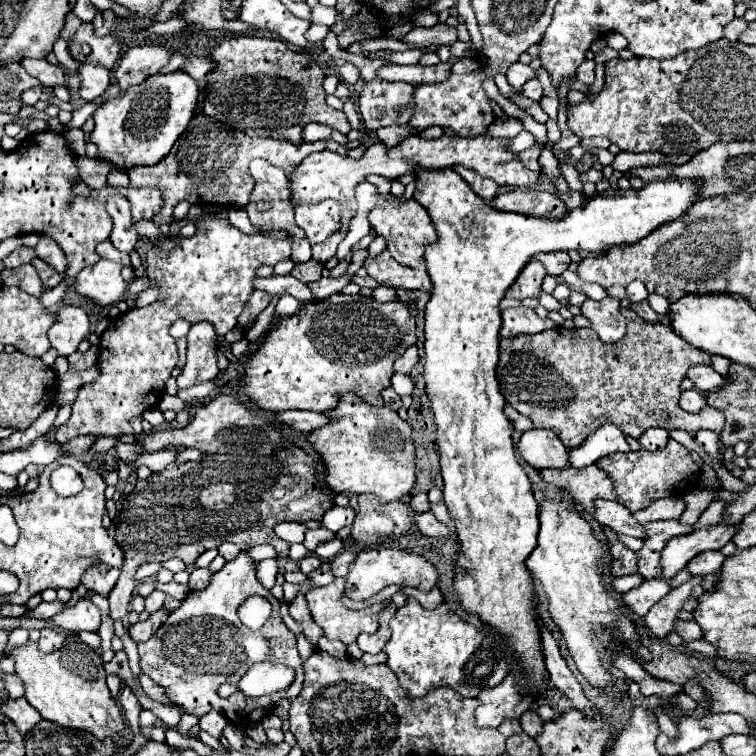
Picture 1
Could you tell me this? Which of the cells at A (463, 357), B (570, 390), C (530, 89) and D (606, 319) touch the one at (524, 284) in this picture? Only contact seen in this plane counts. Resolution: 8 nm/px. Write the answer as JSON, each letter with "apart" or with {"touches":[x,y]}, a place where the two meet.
{"A":{"touches":[518,275]},"B":"apart","C":"apart","D":"apart"}

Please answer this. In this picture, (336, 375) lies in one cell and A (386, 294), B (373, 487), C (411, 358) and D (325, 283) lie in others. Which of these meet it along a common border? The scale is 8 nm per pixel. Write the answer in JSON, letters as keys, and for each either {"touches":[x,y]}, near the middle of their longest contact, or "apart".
{"A":{"touches":[383,301]},"B":{"touches":[358,397]},"C":{"touches":[399,355]},"D":{"touches":[328,296]}}

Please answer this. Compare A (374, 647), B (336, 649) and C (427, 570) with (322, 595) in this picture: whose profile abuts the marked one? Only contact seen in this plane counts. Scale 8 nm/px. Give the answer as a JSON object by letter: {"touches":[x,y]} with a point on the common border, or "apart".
{"A":{"touches":[378,624]},"B":{"touches":[335,639]},"C":{"touches":[344,584]}}

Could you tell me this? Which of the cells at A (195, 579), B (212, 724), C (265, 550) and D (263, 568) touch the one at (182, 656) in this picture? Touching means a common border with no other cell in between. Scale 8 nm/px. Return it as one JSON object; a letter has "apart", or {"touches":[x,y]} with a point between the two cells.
{"A":{"touches":[205,587]},"B":{"touches":[218,711]},"C":{"touches":[250,556]},"D":{"touches":[258,579]}}

